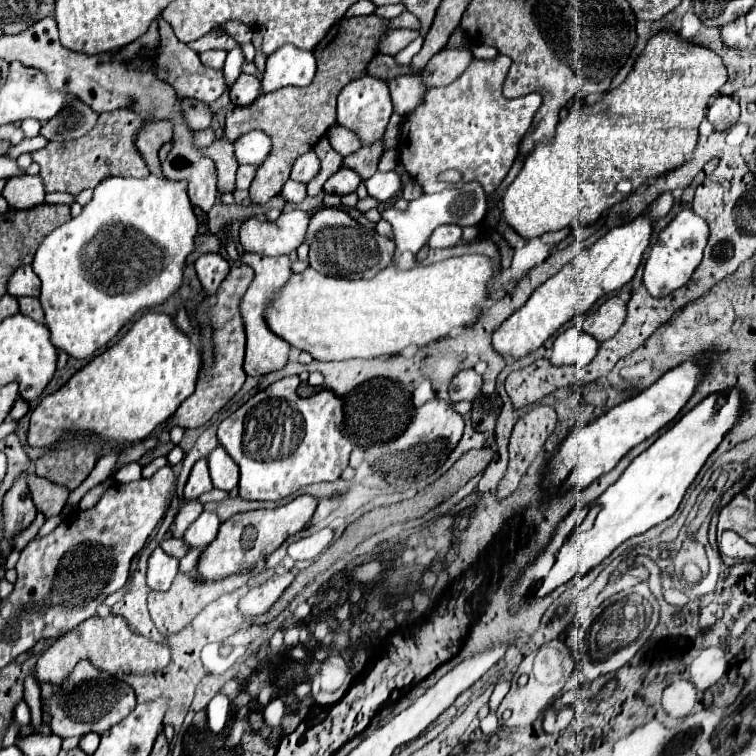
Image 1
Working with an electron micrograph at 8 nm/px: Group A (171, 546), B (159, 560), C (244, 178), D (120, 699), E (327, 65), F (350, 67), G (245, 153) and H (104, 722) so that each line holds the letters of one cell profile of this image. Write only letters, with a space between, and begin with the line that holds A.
A
B
C
D H
E F
G

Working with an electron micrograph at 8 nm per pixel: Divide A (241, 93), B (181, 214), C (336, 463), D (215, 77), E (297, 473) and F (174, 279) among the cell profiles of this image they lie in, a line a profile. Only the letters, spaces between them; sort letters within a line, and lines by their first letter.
A
B F
C E
D

